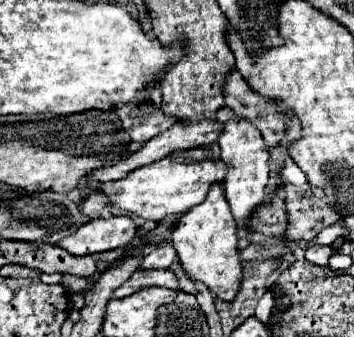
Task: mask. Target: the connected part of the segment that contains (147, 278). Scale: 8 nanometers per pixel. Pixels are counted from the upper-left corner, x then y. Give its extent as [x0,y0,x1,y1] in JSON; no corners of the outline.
[112,271,178,299]

